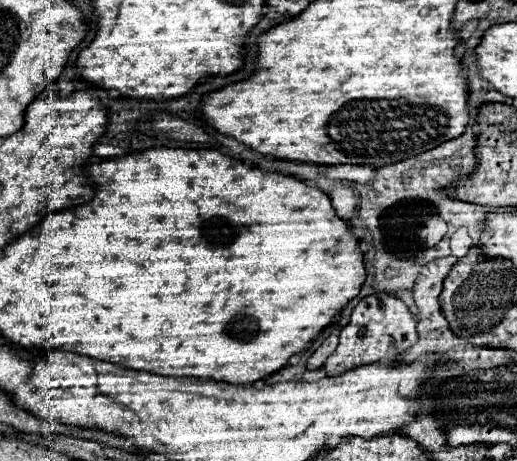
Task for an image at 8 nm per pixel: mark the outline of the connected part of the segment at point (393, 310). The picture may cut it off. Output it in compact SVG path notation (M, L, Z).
M376 292L362 298L358 306L352 310L350 322L340 332L340 344L334 350L334 354L330 354L328 360L324 362L324 370L328 376L338 376L364 364L376 362L390 364L398 354L414 346L416 340L418 340L416 320L412 318L408 306L394 294Z

